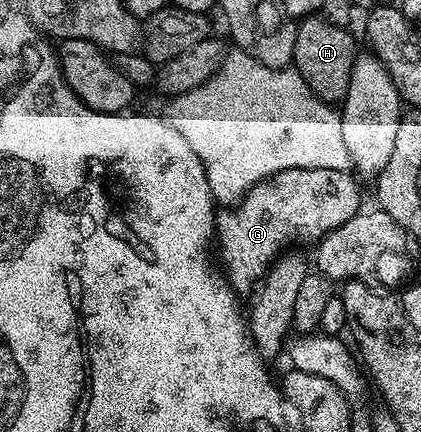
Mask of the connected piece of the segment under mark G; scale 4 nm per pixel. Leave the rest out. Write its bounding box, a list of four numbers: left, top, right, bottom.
[217,169,359,293]

